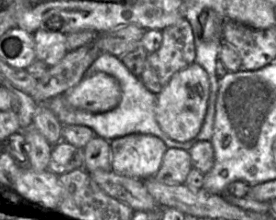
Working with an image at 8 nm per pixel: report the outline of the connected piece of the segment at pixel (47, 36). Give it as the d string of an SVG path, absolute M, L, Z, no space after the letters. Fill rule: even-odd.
M49 17L45 20L46 28L40 28L33 33L36 59L43 61L49 67L59 63L67 53L66 35L57 29L58 20Z

